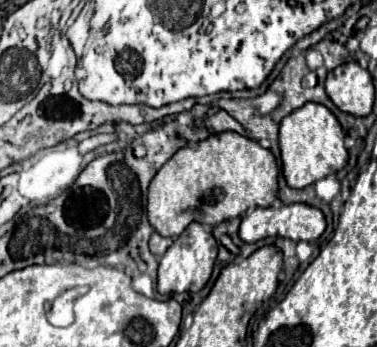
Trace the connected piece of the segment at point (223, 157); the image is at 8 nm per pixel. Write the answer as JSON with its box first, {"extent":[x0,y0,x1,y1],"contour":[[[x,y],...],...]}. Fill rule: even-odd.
{"extent":[148,132,278,238],"contour":[[[220,132],[212,134],[202,142],[180,148],[154,176],[148,188],[148,220],[160,236],[178,238],[190,222],[200,224],[220,224],[230,218],[238,218],[244,210],[256,206],[272,206],[278,198],[278,164],[270,150],[262,148],[256,140],[242,136],[238,132]]]}

